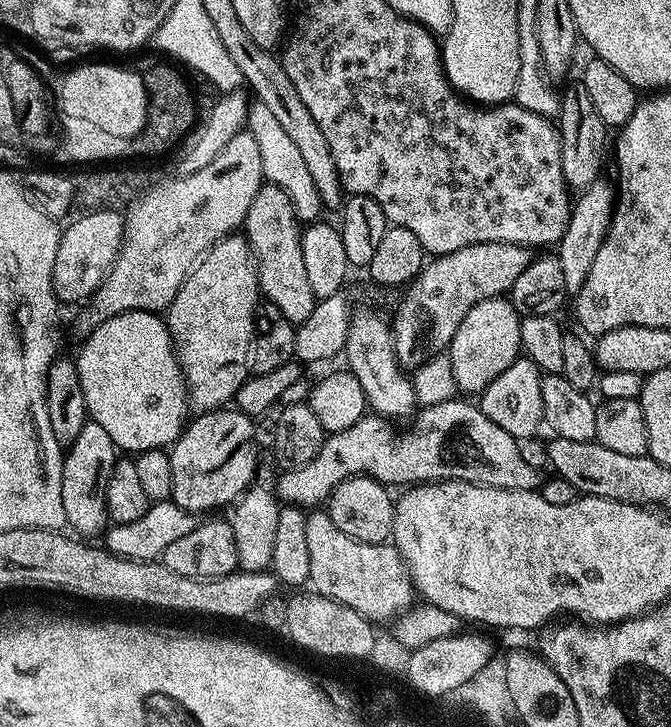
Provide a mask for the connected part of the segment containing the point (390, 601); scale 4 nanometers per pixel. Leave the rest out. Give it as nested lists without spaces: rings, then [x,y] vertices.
[[[324,510],[307,513],[304,537],[306,550],[310,554],[308,579],[318,595],[342,602],[365,618],[399,613],[412,602],[412,581],[408,579],[404,564],[391,543],[358,542],[350,538],[350,534],[342,534]]]

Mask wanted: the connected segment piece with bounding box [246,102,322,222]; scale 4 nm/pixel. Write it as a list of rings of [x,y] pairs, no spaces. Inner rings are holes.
[[[258,102],[253,103],[248,112],[246,131],[258,144],[258,154],[262,154],[264,180],[278,185],[287,194],[294,206],[297,220],[301,222],[319,221],[322,201],[314,186],[314,178],[310,178],[310,170],[306,170],[306,162],[302,158],[302,154],[298,154],[298,146],[294,146],[294,142],[290,142],[290,137],[286,135],[286,130],[282,130],[278,118],[274,118],[274,114],[270,114],[270,110],[266,110],[266,106],[262,106]]]

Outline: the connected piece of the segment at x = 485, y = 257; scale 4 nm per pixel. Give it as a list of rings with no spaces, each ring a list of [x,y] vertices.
[[[482,242],[429,259],[420,275],[403,289],[404,297],[396,308],[396,317],[390,320],[397,361],[405,369],[415,370],[424,361],[441,355],[471,308],[478,306],[478,302],[511,293],[518,274],[534,260],[528,252],[531,251],[522,244]]]

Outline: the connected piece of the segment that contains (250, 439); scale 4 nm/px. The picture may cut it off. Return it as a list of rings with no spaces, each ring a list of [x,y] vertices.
[[[232,406],[215,412],[205,412],[195,417],[192,425],[185,427],[170,448],[172,458],[172,494],[170,499],[197,514],[222,504],[231,505],[248,492],[251,480],[256,476],[256,428],[253,417]]]

